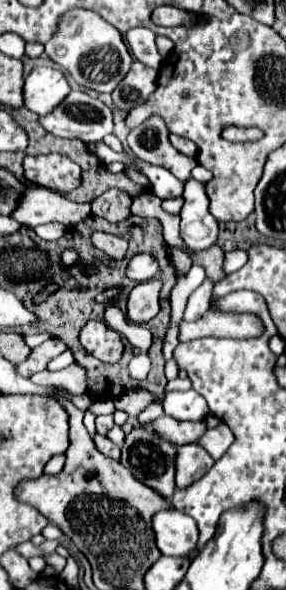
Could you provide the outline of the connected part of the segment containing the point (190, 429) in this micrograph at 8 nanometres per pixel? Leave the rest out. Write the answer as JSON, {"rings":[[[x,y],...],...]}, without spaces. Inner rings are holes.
{"rings":[[[160,416],[158,420],[150,422],[148,426],[152,428],[152,432],[160,434],[162,438],[166,438],[174,446],[192,444],[206,432],[204,420],[200,420],[200,422],[180,422],[180,420],[174,420],[170,416]]]}

